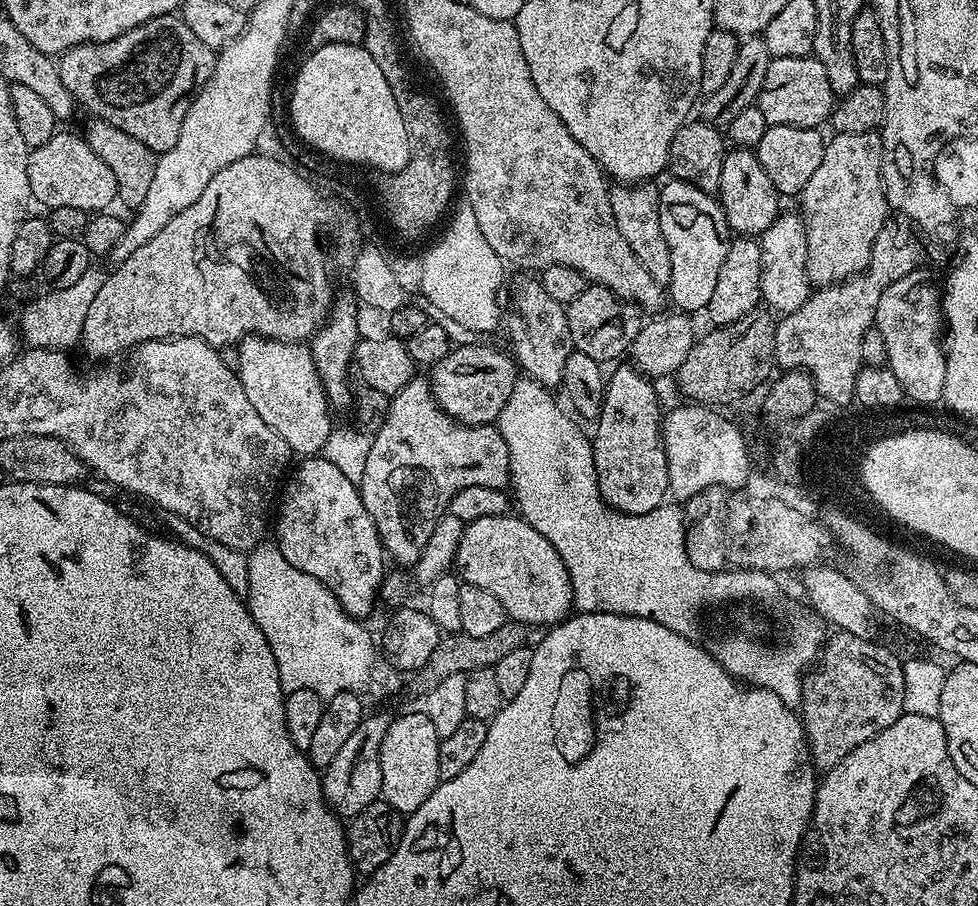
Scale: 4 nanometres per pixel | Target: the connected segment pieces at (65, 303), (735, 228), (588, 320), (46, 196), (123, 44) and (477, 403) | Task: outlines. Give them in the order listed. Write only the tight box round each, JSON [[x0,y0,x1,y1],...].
[[18,268,104,351],[718,146,782,238],[566,283,642,362],[26,130,118,214],[59,15,217,153],[430,344,518,425]]

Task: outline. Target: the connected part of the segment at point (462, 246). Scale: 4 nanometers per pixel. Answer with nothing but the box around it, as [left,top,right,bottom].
[418,206,506,332]

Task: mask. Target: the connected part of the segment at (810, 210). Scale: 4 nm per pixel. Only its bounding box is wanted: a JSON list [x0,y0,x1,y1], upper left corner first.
[802,131,890,285]

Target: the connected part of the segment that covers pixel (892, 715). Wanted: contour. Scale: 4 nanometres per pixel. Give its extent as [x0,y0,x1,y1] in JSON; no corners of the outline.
[798,631,904,773]

